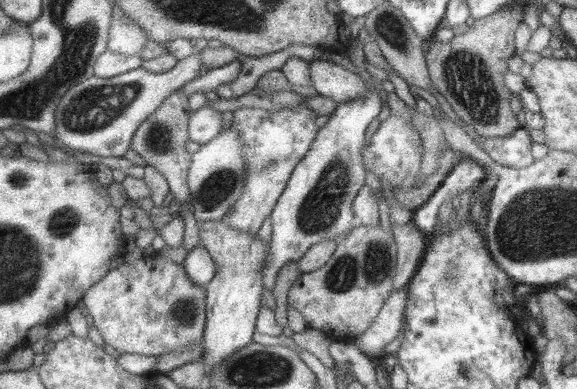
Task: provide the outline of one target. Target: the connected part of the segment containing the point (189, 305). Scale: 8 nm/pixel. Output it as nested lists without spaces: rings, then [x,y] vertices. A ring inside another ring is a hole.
[[[157,255],[142,257],[129,265],[124,263],[91,286],[82,300],[104,342],[122,354],[159,356],[176,348],[201,343],[204,338],[207,316],[206,293],[203,292],[203,285],[197,286],[187,276],[184,263],[159,259]]]

